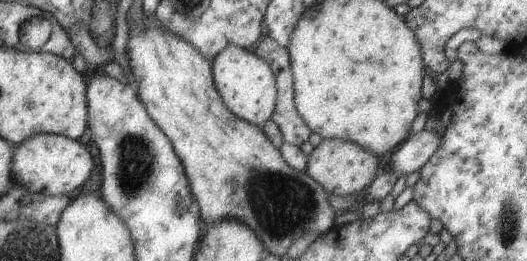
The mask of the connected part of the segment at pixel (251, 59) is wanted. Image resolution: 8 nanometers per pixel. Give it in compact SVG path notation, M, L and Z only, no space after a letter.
M226 46L212 63L214 83L226 107L241 120L260 128L273 116L277 100L277 84L272 68L254 52L240 46Z

